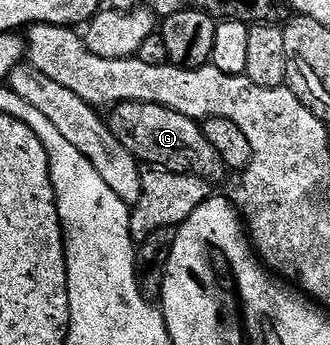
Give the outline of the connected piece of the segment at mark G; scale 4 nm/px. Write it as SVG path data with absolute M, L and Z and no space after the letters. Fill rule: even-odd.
M121 102L109 111L108 125L116 140L120 140L120 144L124 144L124 148L147 167L177 174L195 174L207 180L215 180L224 174L220 152L208 144L208 136L204 136L201 125L191 115L155 102Z

